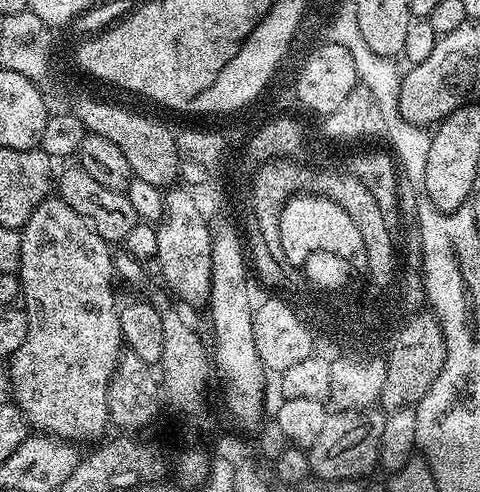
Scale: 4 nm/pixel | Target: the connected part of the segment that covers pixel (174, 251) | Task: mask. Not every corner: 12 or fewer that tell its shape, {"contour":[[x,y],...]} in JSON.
{"contour":[[180,205],[156,231],[151,260],[193,315],[208,311],[202,219]]}

